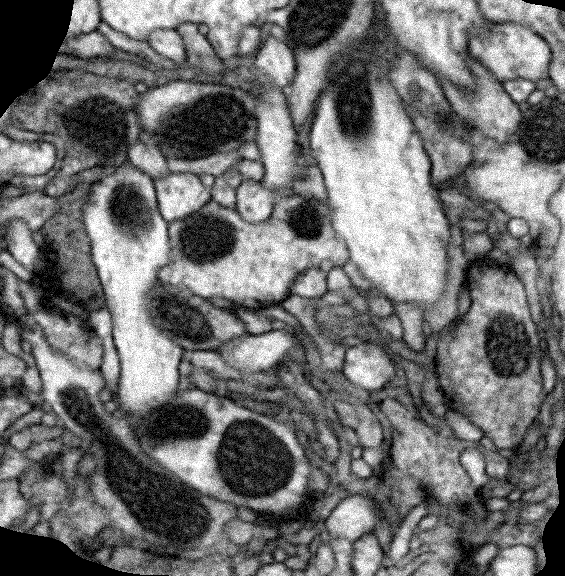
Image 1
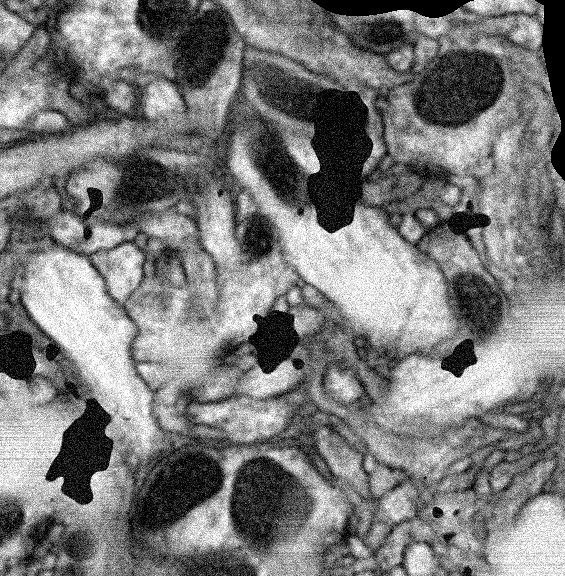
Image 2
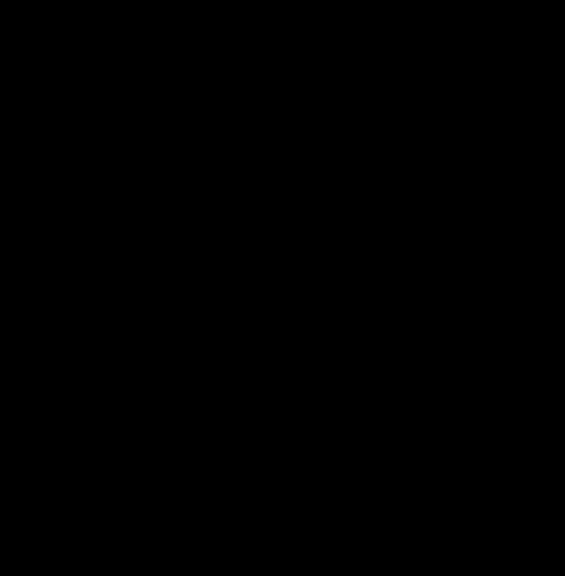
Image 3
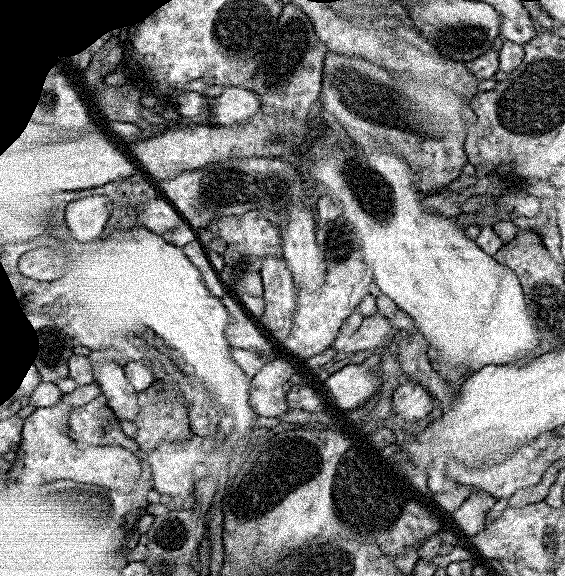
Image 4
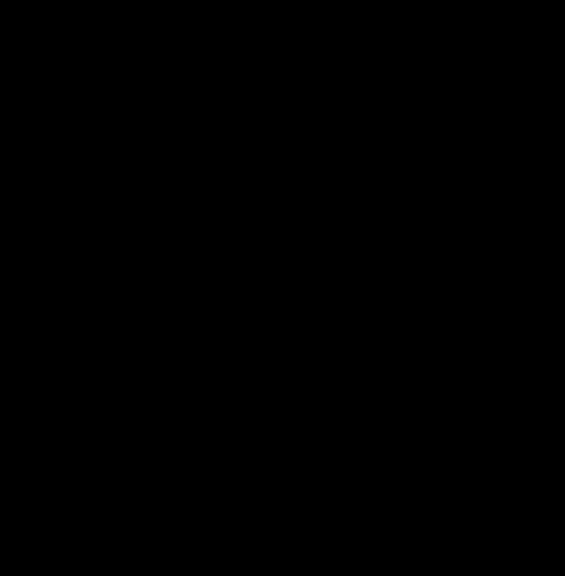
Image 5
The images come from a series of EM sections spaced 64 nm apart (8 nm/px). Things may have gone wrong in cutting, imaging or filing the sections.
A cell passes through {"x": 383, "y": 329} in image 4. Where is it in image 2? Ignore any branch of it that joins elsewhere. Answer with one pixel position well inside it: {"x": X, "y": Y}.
{"x": 299, "y": 321}

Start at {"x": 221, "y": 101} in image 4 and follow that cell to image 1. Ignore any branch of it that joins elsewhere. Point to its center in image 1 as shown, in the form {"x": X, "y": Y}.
{"x": 276, "y": 59}

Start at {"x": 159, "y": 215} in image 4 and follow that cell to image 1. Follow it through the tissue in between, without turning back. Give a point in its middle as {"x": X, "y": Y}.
{"x": 143, "y": 157}

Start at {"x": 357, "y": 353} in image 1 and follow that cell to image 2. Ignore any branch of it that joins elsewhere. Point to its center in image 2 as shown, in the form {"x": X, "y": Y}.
{"x": 342, "y": 384}

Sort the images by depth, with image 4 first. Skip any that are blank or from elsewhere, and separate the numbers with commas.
4, 2, 1

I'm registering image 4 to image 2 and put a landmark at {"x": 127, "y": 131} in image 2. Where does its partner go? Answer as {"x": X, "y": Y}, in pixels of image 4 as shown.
{"x": 204, "y": 139}

